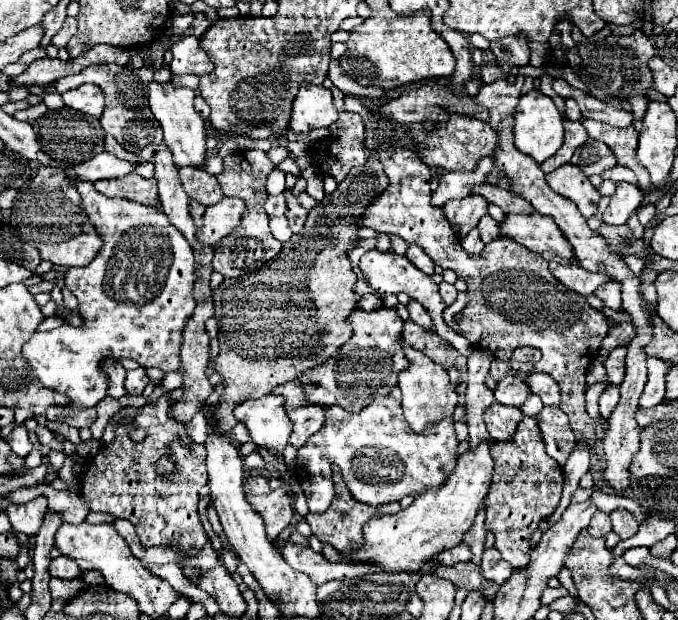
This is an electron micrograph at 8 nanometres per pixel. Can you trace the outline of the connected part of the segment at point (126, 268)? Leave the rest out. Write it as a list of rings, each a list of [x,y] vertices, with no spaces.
[[[78,182],[76,184],[82,200],[84,200],[84,210],[88,214],[88,218],[96,224],[98,228],[98,234],[102,236],[104,240],[104,246],[102,250],[98,252],[98,256],[84,268],[70,268],[66,272],[66,286],[70,288],[70,292],[78,298],[78,314],[80,318],[84,320],[82,326],[70,326],[70,324],[64,324],[60,328],[54,328],[52,332],[34,332],[34,336],[30,336],[30,340],[22,346],[22,358],[28,362],[28,366],[34,370],[36,378],[42,382],[44,388],[50,388],[50,390],[56,390],[60,394],[66,394],[70,398],[70,402],[66,404],[68,408],[68,416],[74,416],[74,412],[78,410],[84,410],[84,408],[92,408],[96,406],[102,398],[106,398],[106,390],[108,390],[108,376],[106,372],[102,370],[102,362],[104,360],[120,360],[120,358],[132,358],[136,360],[140,366],[144,368],[160,368],[162,372],[174,372],[180,368],[180,346],[182,346],[182,332],[184,332],[184,326],[186,326],[186,320],[190,320],[190,314],[194,314],[194,296],[192,296],[192,286],[196,282],[196,260],[194,260],[194,252],[188,244],[188,240],[170,224],[168,216],[152,206],[144,206],[144,204],[138,204],[134,200],[124,200],[124,198],[108,198],[100,192],[94,190],[94,186],[90,182]]]

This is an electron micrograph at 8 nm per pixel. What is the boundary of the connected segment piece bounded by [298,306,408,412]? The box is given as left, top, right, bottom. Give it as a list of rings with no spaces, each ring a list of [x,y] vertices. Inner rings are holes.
[[[382,306],[372,312],[356,308],[350,314],[348,322],[352,324],[350,340],[344,342],[338,352],[324,364],[298,376],[298,382],[304,386],[306,404],[330,406],[338,402],[338,406],[342,406],[344,410],[360,412],[360,408],[364,408],[364,404],[370,404],[370,400],[388,396],[398,382],[398,374],[408,366],[408,360],[402,354],[402,346],[398,346],[404,322],[400,320],[396,308]]]

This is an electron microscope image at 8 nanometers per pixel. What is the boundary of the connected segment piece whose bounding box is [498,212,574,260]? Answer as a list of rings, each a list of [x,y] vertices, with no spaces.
[[[538,212],[506,214],[498,228],[504,238],[514,238],[518,244],[526,246],[532,252],[550,250],[566,260],[574,256],[570,242],[564,238],[564,234],[550,216],[542,216]]]

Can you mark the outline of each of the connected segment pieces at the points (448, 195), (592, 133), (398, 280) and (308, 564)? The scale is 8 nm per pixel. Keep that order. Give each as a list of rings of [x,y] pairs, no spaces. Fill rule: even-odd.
[[[482,158],[474,172],[444,172],[440,176],[440,184],[432,194],[432,204],[442,208],[448,200],[466,198],[470,190],[482,182],[486,182],[486,174],[492,170],[490,158]]]
[[[582,120],[582,124],[588,130],[588,136],[594,140],[602,140],[604,144],[608,144],[608,148],[616,154],[618,164],[630,168],[640,186],[642,192],[650,192],[650,174],[646,172],[646,168],[642,168],[642,164],[638,164],[636,158],[636,148],[638,148],[638,132],[628,126],[628,128],[614,128],[610,124],[598,122],[598,120]]]
[[[376,248],[374,250],[368,250],[362,258],[360,258],[360,270],[362,270],[362,276],[364,280],[376,290],[380,292],[382,296],[386,294],[408,294],[410,298],[418,300],[432,316],[434,320],[434,328],[436,332],[438,330],[444,330],[444,320],[442,320],[442,312],[446,308],[446,304],[442,302],[440,294],[438,294],[438,286],[430,280],[430,276],[426,276],[424,272],[420,272],[418,268],[414,268],[414,264],[410,264],[410,260],[406,256],[398,256],[394,252],[378,252]]]
[[[274,542],[274,548],[282,554],[282,558],[298,572],[310,576],[310,580],[314,580],[314,584],[326,584],[330,580],[342,580],[342,578],[358,578],[370,572],[380,572],[378,566],[368,566],[368,564],[360,564],[360,562],[328,562],[324,556],[320,556],[318,552],[314,552],[308,546],[300,546],[294,542],[286,542],[284,548],[278,548],[278,544]]]

